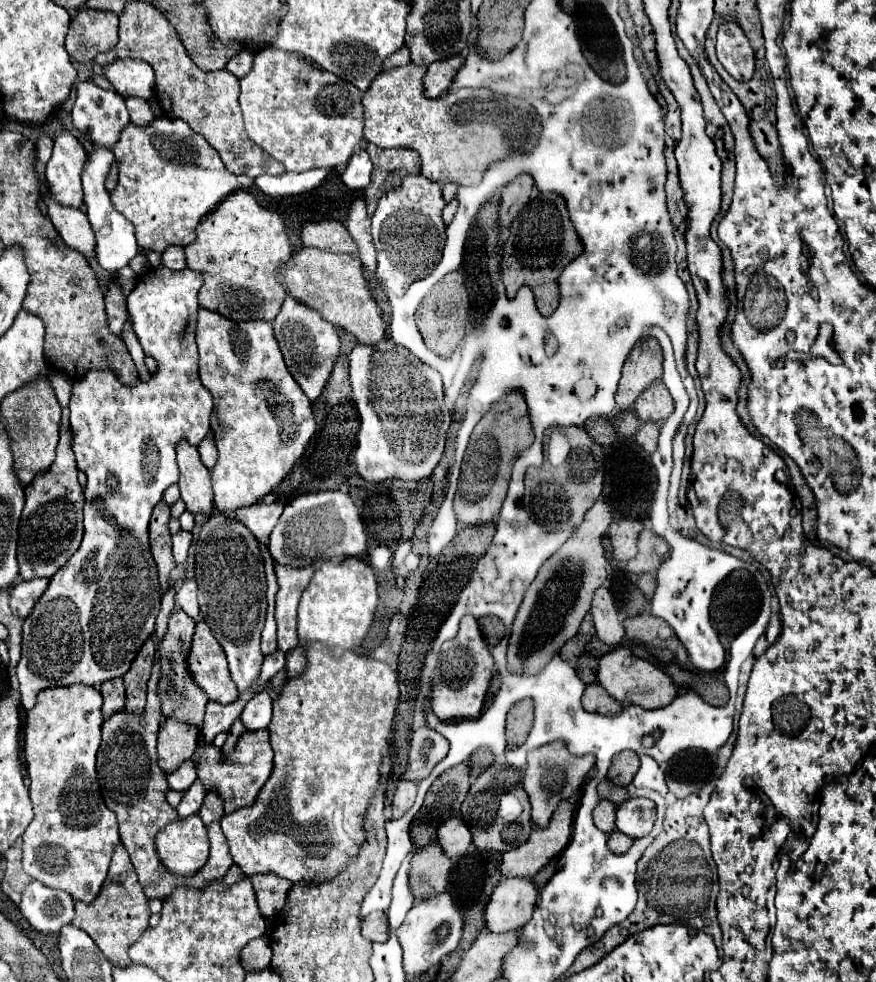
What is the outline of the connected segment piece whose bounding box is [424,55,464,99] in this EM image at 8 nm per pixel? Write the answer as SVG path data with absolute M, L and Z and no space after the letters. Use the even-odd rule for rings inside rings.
M454 55L454 57L448 57L448 59L442 59L438 63L432 63L428 65L428 71L424 75L424 87L426 87L426 95L436 99L440 95L444 95L450 85L452 85L452 79L454 75L458 73L458 69L462 67L462 57L460 55Z

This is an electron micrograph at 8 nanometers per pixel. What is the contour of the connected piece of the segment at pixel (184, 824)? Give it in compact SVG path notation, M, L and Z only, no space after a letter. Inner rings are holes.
M198 815L176 819L156 835L156 853L160 863L182 877L192 877L208 861L210 841L206 825Z

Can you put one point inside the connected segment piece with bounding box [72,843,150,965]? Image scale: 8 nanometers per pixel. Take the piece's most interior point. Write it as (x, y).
(119, 916)

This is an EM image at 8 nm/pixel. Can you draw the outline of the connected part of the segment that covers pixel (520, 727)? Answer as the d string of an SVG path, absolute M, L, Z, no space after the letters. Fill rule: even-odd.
M532 699L518 701L508 711L508 723L506 723L508 749L516 749L526 741L526 737L528 737L528 733L532 729L532 711L534 711Z

